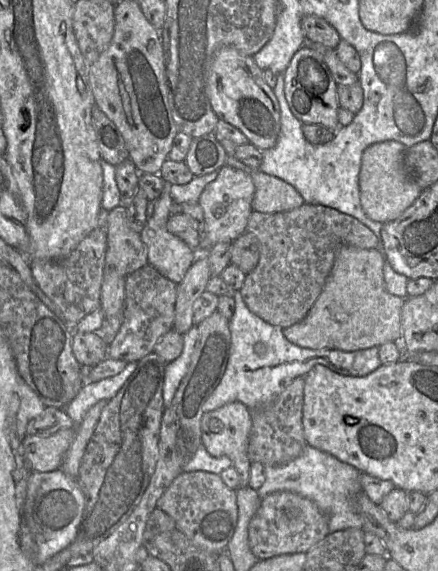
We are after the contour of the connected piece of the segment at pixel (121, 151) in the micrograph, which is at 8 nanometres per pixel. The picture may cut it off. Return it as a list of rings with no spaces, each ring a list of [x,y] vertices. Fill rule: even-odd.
[[[94,104],[91,112],[101,159],[117,166],[129,158],[125,141],[115,124]]]

